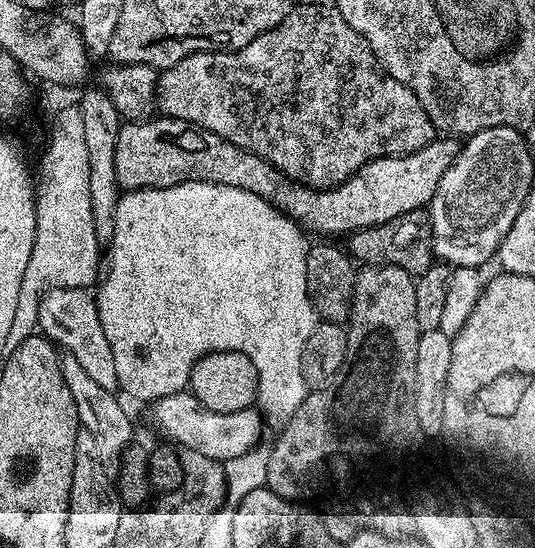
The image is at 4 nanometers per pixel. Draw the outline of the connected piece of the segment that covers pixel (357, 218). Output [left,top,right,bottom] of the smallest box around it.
[115,115,459,238]

